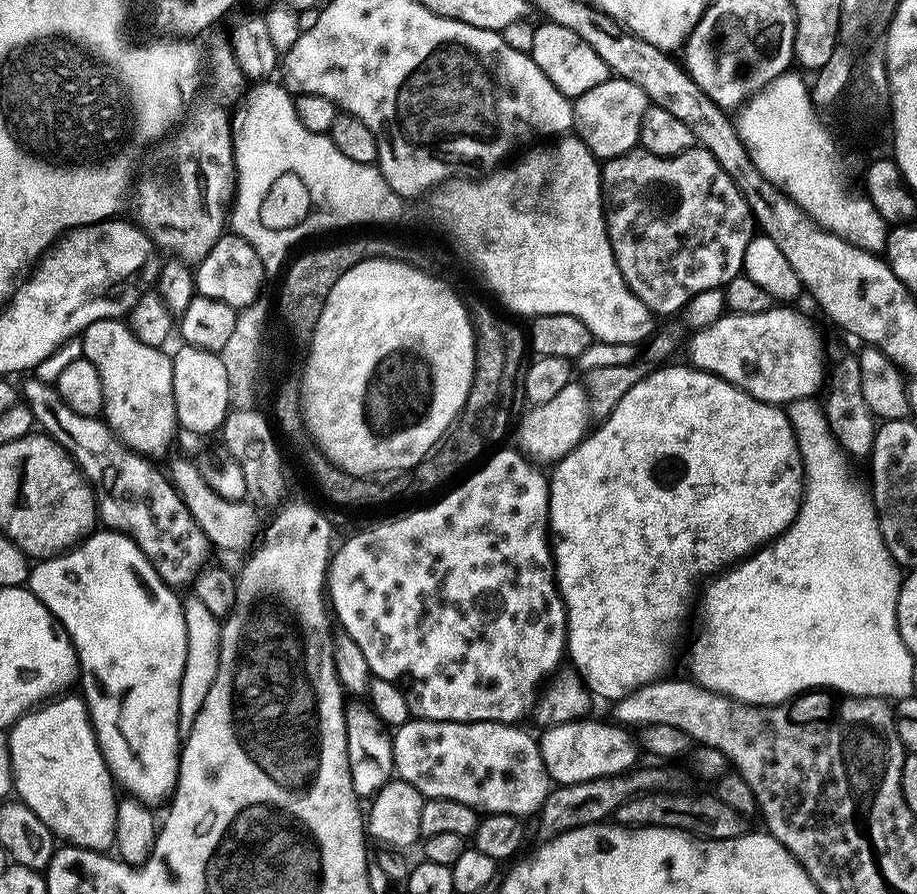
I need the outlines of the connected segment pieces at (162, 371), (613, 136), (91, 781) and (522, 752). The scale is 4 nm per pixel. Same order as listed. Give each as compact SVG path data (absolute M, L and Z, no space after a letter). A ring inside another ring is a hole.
M118 318L90 321L80 338L83 359L90 362L100 379L104 395L102 416L113 435L124 447L145 458L162 455L178 433L172 356L146 346L146 342L138 342L131 329Z
M609 78L586 90L586 94L575 97L572 106L575 135L601 161L611 160L613 156L623 156L637 147L642 114L648 109L649 103L644 91L634 82Z
M72 694L61 695L37 707L11 725L7 738L8 752L12 755L14 788L19 799L28 804L38 818L42 818L53 837L60 839L61 836L64 839L61 841L78 848L89 848L91 852L107 853L116 842L117 789L96 743L96 734L92 731L92 722L83 699L79 695L68 695Z
M409 718L392 736L392 762L399 779L412 783L425 798L453 800L466 806L503 816L535 817L550 791L550 777L542 762L539 743L528 732L508 722L477 720L459 724L453 720Z

